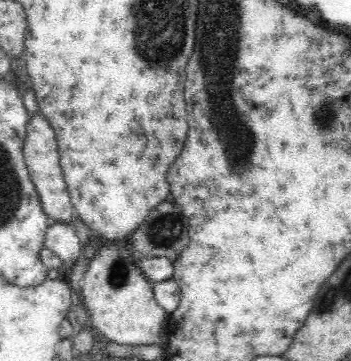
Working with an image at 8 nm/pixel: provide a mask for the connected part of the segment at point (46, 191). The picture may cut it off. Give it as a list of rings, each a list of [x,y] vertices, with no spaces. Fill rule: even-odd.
[[[37,110],[30,114],[26,125],[23,153],[26,166],[37,188],[38,197],[41,198],[41,206],[50,222],[65,222],[75,213],[71,203],[70,193],[68,192],[64,175],[59,159],[59,147],[57,147],[57,135],[53,135],[53,127],[49,127],[47,118]]]

